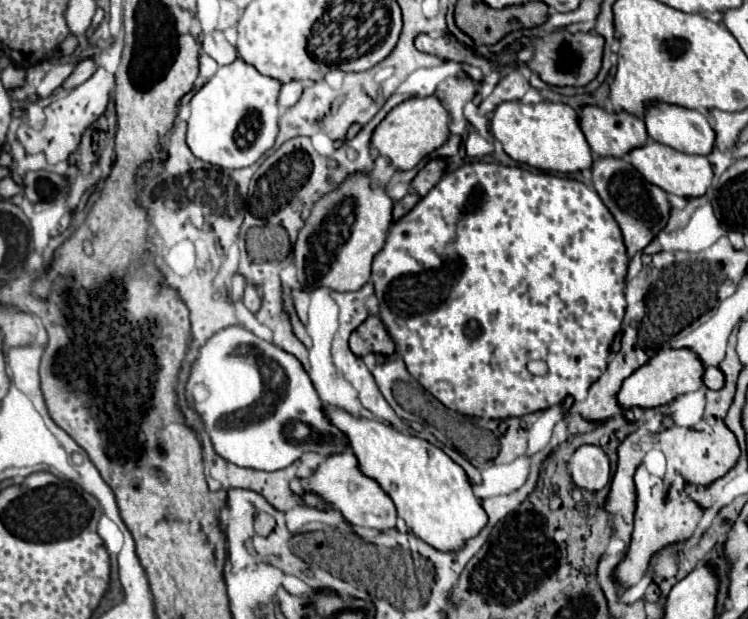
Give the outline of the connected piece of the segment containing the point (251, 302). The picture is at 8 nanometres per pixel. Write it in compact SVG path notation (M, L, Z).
M246 284L246 290L244 290L244 304L250 312L258 312L260 308L260 296L258 296L258 290L254 284Z

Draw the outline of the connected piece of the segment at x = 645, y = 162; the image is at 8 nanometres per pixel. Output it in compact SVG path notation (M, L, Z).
M648 140L646 146L642 148L636 148L628 154L628 158L632 160L634 168L650 182L650 184L656 184L660 186L664 192L668 194L676 194L676 196L682 196L682 198L698 198L698 196L704 196L706 190L710 188L712 184L712 178L714 178L714 172L712 172L712 164L706 156L690 156L690 154L684 154L684 152L678 152L670 146L664 146L664 144L658 144L654 140Z

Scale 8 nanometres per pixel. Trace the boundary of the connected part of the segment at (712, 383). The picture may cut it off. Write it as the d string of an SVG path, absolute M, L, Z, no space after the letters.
M708 366L706 372L704 372L704 384L706 384L710 390L720 390L720 388L724 386L722 370L716 368L716 366Z

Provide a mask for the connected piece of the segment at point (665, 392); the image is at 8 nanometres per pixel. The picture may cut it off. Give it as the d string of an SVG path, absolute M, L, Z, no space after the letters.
M672 348L660 350L654 358L650 358L648 364L638 368L630 378L624 380L624 384L618 392L618 402L624 408L664 406L664 404L672 402L676 396L698 390L702 386L702 372L704 372L704 364L696 352L686 350L686 348L682 348L682 350L672 350Z

